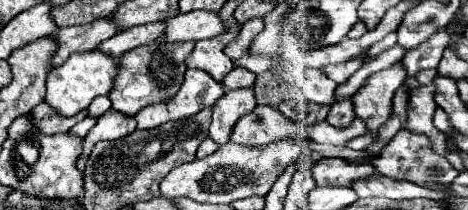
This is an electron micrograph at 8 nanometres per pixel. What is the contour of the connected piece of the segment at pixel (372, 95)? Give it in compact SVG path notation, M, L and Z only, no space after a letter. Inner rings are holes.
M401 61L393 63L385 71L377 71L371 77L367 77L363 87L353 95L353 107L357 117L361 117L367 123L368 133L349 141L347 147L362 151L377 139L377 129L381 123L387 121L391 113L391 99L395 91L403 85L403 81L405 71Z

